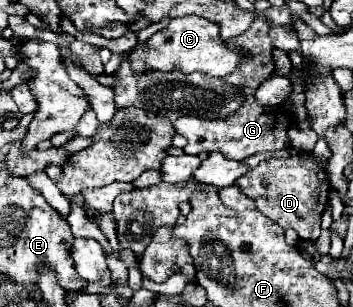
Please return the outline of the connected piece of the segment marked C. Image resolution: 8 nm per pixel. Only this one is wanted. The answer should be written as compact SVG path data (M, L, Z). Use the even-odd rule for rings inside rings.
M179 17L169 23L169 27L157 31L147 43L139 43L129 53L129 65L133 73L149 73L149 71L181 71L181 73L205 73L209 77L225 77L229 75L239 63L243 55L233 51L225 45L219 37L219 27L213 21L205 21L203 17Z

